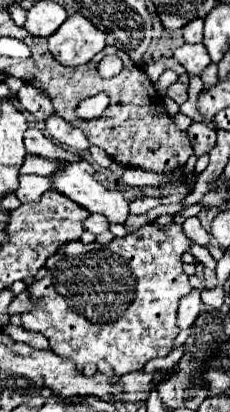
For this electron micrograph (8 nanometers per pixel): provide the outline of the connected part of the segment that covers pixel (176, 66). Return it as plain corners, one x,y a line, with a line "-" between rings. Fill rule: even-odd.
171,57
171,59
151,61
151,63
145,63
145,65
143,65
143,71
147,73
147,77
149,77
153,83
159,79
159,75
161,75
165,69
173,69
177,75
183,75
186,73
186,70
181,67
181,63
175,61
173,57

